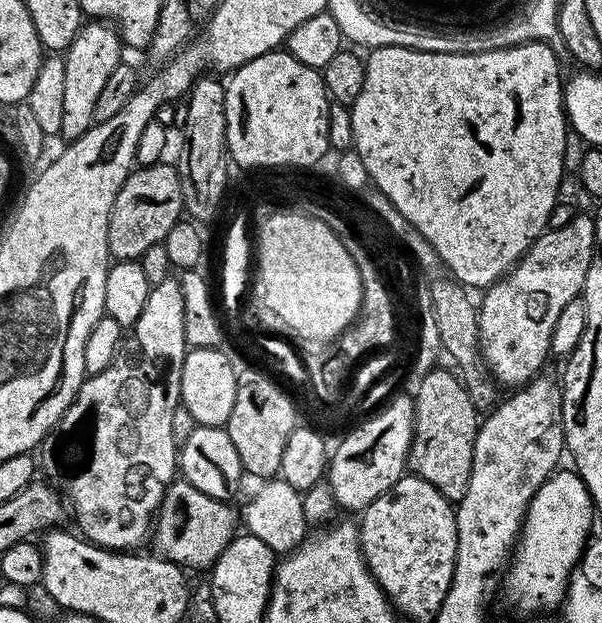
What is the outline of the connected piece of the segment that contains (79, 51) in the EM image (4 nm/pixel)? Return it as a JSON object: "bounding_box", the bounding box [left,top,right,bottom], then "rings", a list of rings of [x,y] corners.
{"bounding_box":[61,21,124,139],"rings":[[[90,21],[80,29],[72,45],[64,52],[64,101],[62,103],[61,138],[79,139],[93,127],[96,101],[108,82],[112,69],[123,62],[124,44],[115,28],[105,21]]]}

